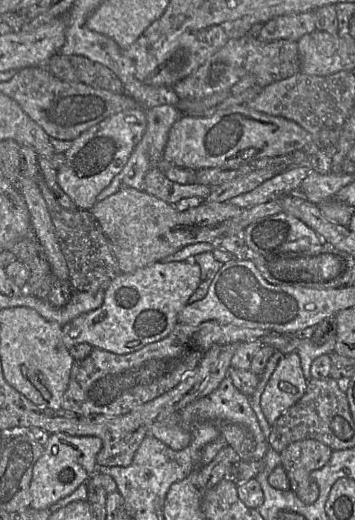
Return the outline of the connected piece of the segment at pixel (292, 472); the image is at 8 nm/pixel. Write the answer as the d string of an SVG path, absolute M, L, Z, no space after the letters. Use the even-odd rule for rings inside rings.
M313 439L296 441L280 453L290 489L303 503L313 504L318 499L319 488L310 474L325 466L332 453L330 447Z

